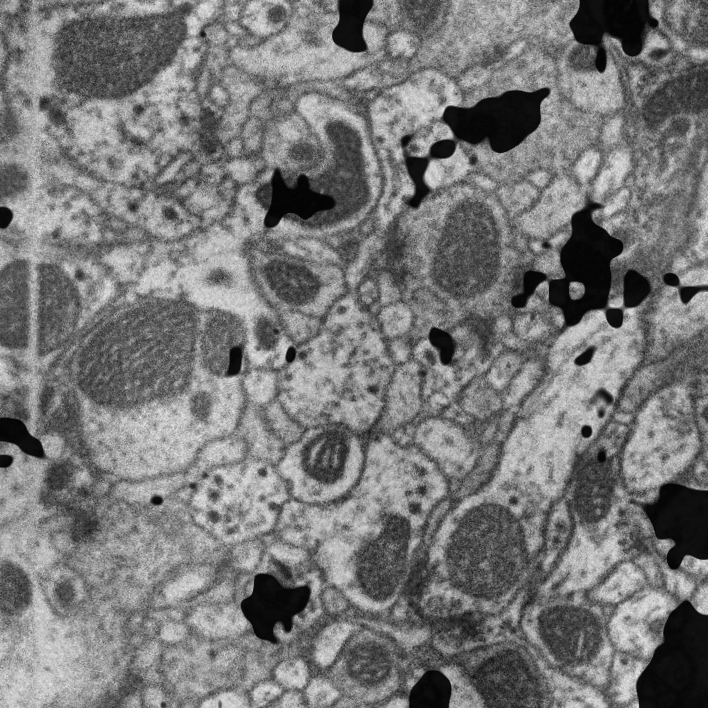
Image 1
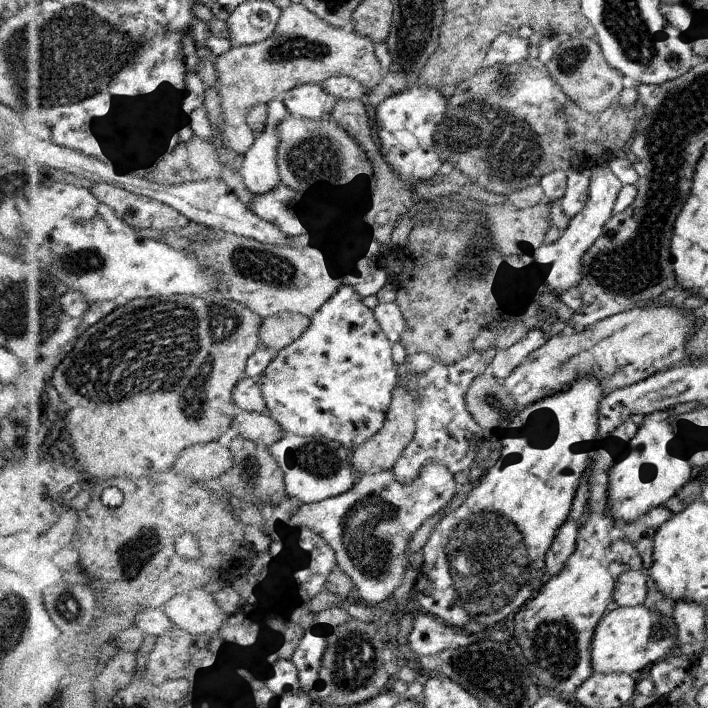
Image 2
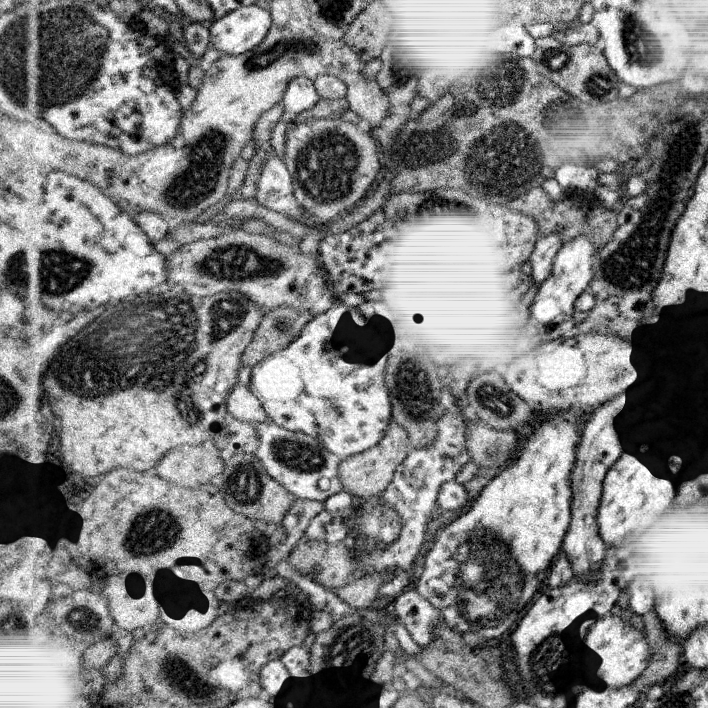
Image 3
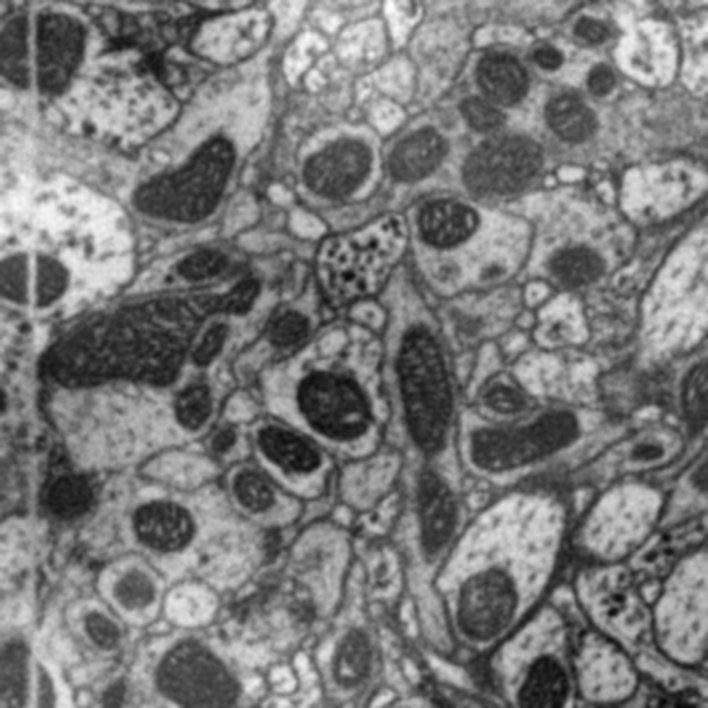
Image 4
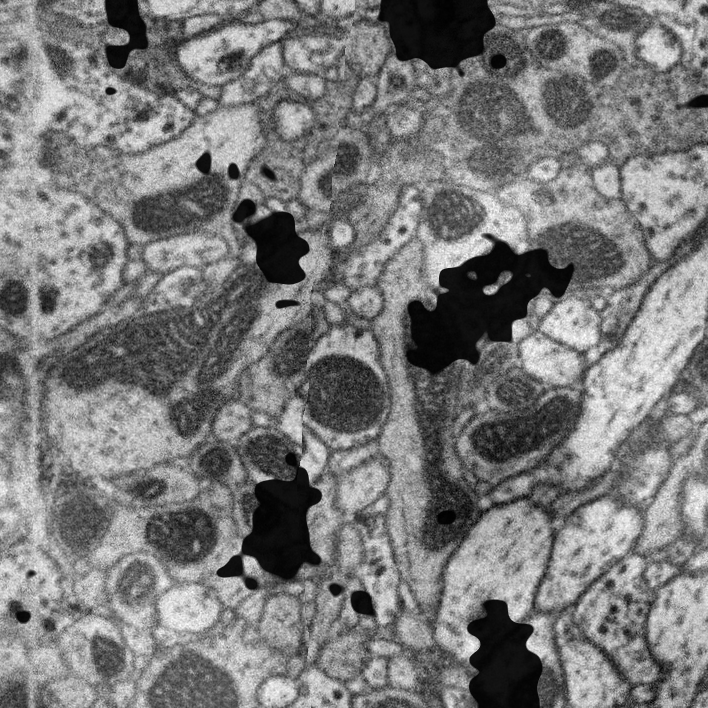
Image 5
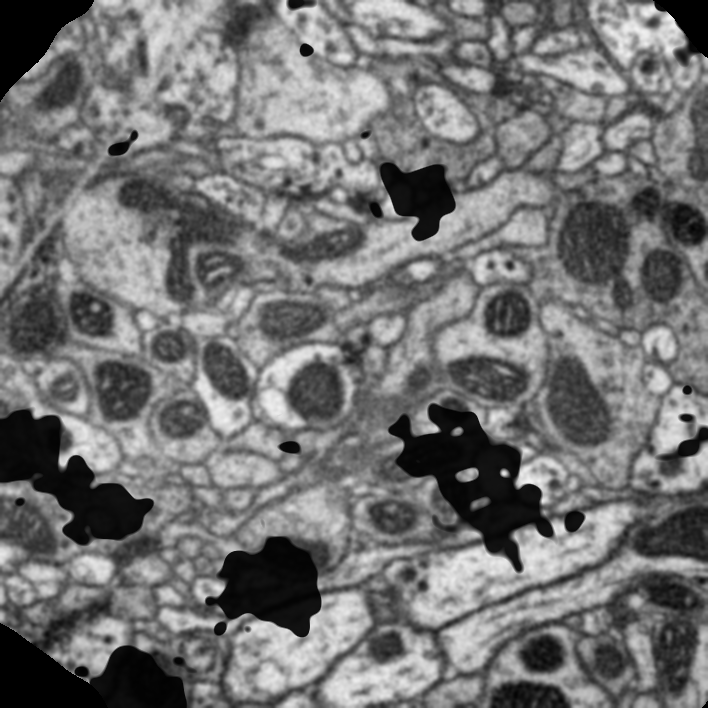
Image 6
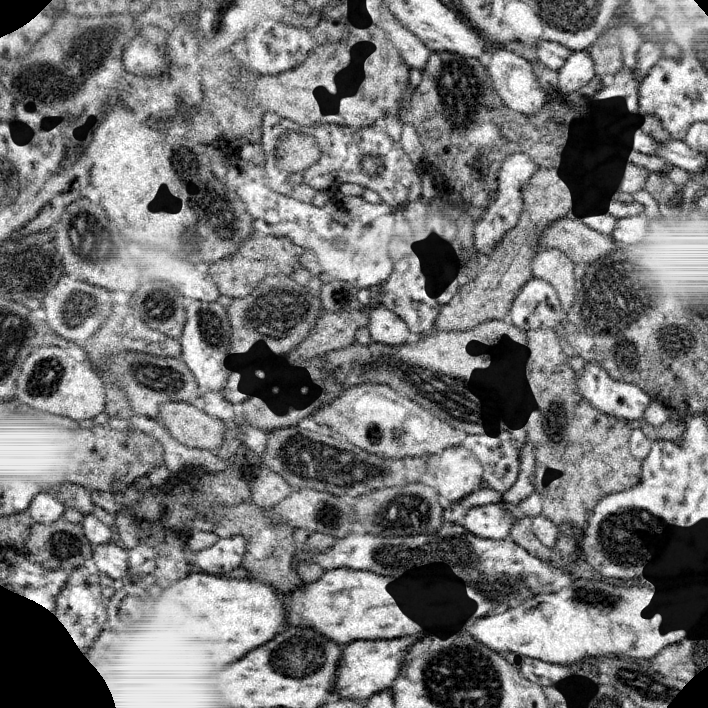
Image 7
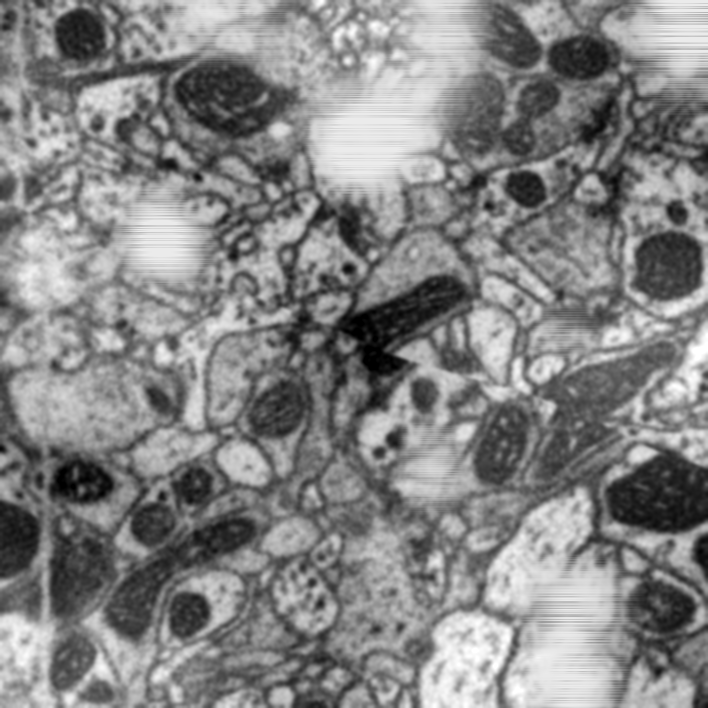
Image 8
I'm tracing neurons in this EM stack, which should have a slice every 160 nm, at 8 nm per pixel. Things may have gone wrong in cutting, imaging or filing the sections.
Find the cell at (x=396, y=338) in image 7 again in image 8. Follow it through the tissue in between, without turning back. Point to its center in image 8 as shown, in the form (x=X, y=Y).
(x=327, y=310)

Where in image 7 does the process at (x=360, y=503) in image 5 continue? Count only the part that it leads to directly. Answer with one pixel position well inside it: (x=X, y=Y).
(x=192, y=428)

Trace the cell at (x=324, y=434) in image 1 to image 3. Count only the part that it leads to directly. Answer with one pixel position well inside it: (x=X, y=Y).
(x=301, y=463)

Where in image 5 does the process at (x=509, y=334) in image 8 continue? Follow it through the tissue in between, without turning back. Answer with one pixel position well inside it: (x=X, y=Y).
(x=545, y=360)

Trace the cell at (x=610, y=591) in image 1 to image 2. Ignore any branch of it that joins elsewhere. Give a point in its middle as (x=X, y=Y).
(x=632, y=590)

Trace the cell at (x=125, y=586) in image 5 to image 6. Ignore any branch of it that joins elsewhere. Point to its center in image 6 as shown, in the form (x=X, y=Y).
(x=63, y=384)

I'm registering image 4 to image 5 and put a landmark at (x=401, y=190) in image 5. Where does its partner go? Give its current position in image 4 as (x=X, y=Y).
(x=401, y=202)

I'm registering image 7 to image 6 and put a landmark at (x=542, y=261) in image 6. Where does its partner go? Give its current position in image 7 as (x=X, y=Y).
(x=558, y=304)

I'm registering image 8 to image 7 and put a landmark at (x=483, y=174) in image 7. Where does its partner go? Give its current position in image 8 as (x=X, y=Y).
(x=289, y=134)

